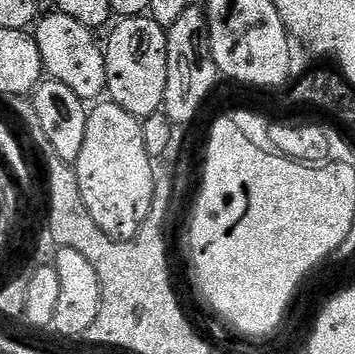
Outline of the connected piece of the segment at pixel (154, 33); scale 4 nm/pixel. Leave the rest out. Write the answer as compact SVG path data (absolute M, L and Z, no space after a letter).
M151 16L120 18L117 23L116 27L113 25L107 31L107 33L109 32L108 46L106 42L103 47L104 59L106 60L106 80L108 81L106 94L114 104L126 108L126 112L143 120L152 114L161 113L164 105L164 97L168 87L168 35L165 27L156 23Z

